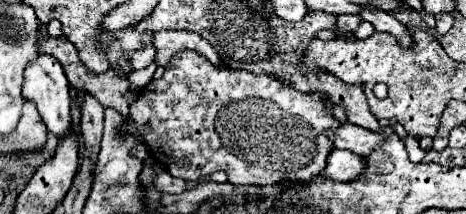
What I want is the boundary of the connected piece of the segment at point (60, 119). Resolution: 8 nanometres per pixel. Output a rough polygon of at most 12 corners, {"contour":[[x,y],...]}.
{"contour":[[41,55],[25,69],[25,99],[63,139],[71,133],[69,81]]}

